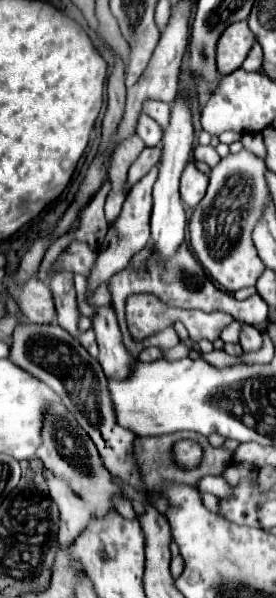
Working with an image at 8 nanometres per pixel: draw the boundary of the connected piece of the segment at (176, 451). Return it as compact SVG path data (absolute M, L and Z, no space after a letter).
M181 439L171 449L171 457L177 467L191 469L191 467L199 467L199 463L203 461L203 449L199 445L195 445L195 441Z

